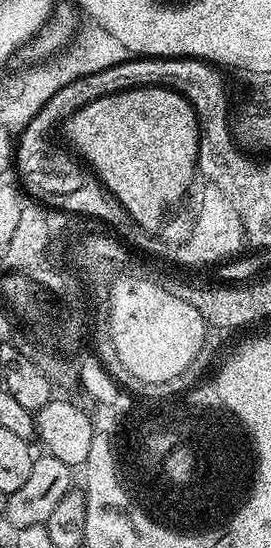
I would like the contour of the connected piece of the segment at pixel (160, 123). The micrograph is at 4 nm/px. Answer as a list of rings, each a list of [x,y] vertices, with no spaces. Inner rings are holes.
[[[147,85],[109,93],[108,96],[101,96],[100,99],[90,101],[80,111],[66,117],[60,126],[60,131],[64,133],[65,139],[72,145],[70,147],[87,163],[87,166],[95,173],[98,180],[129,211],[132,219],[138,217],[143,225],[152,226],[157,225],[157,223],[165,225],[171,217],[183,208],[184,200],[180,198],[180,193],[186,187],[188,179],[196,179],[198,171],[201,154],[201,126],[198,123],[198,114],[195,112],[194,106],[178,90],[169,86]]]

